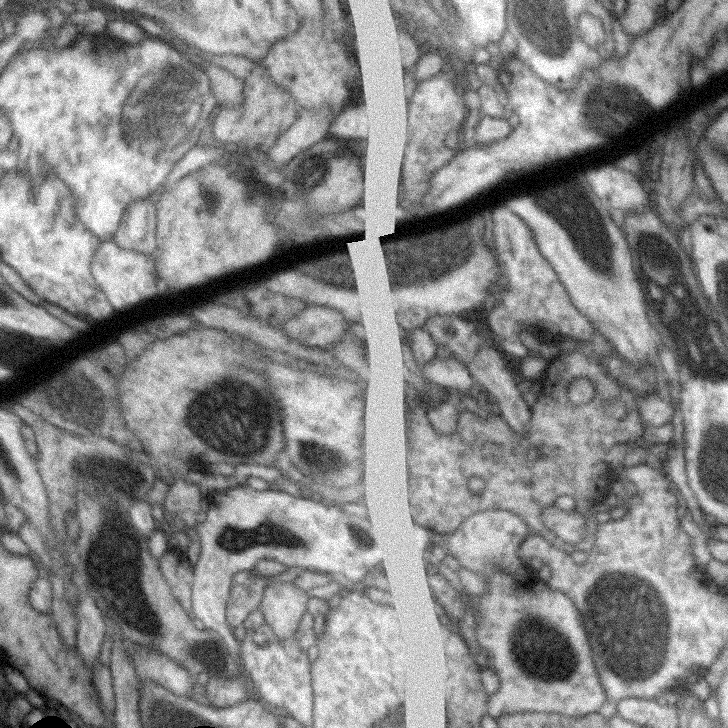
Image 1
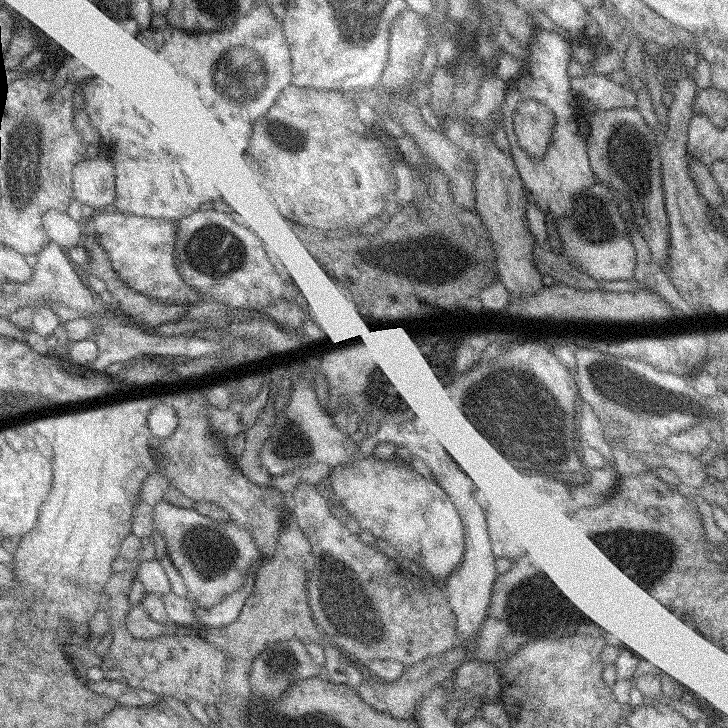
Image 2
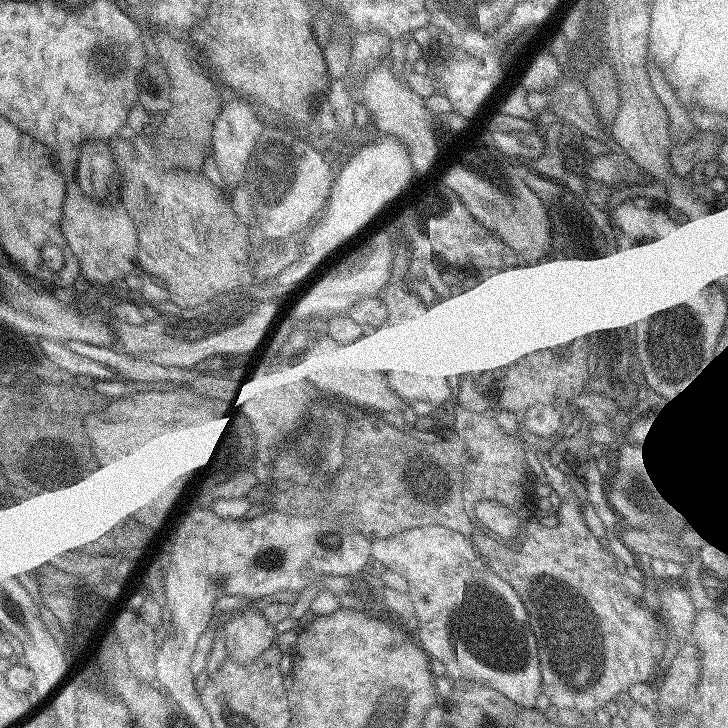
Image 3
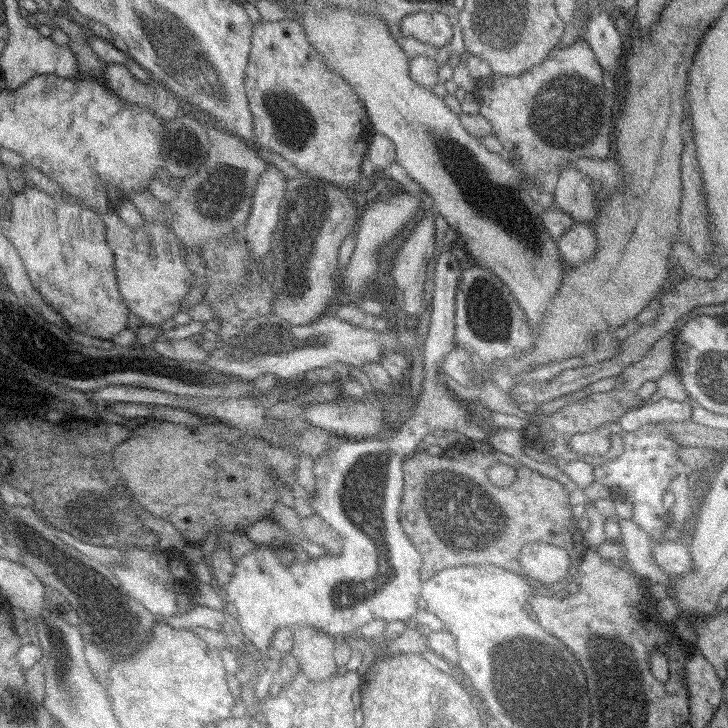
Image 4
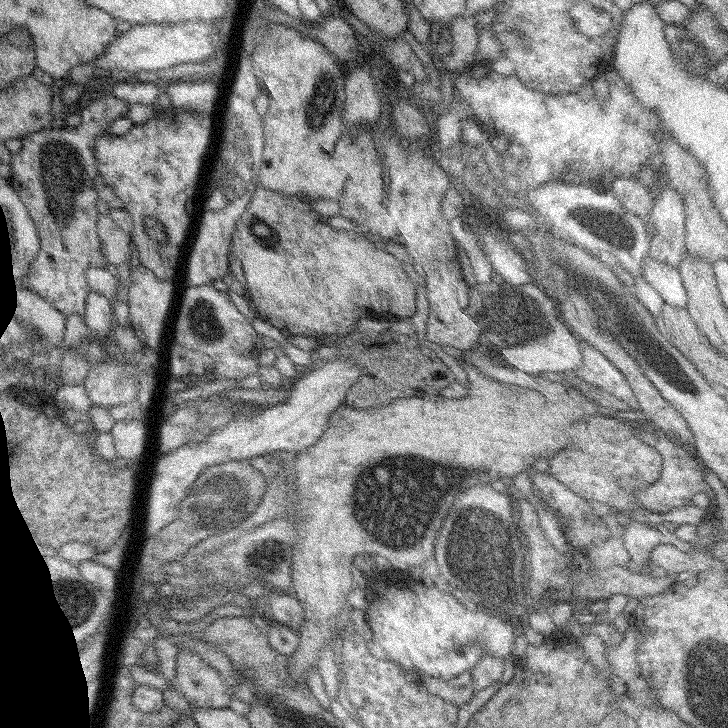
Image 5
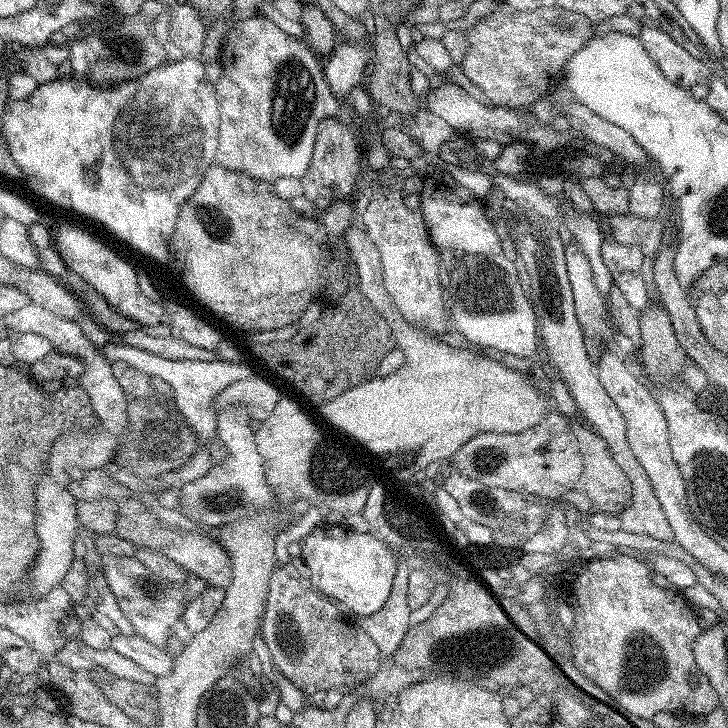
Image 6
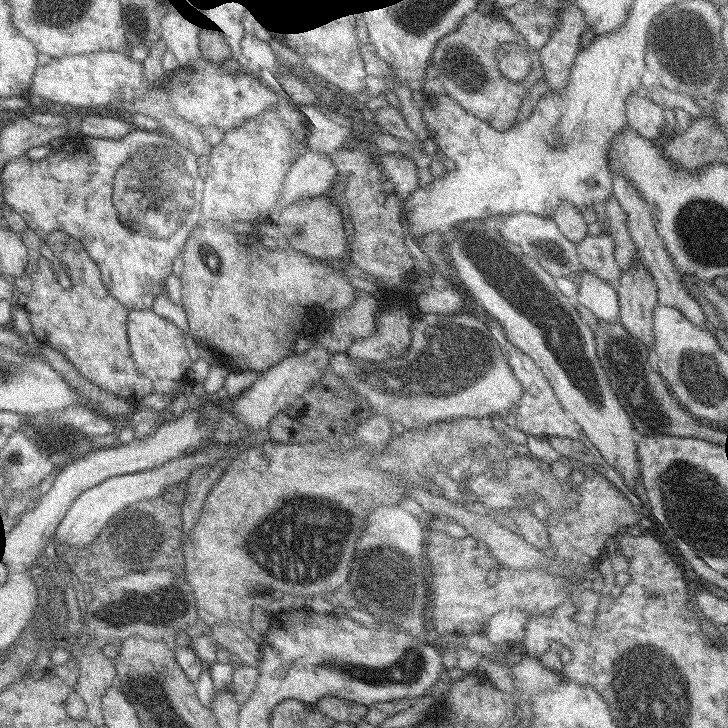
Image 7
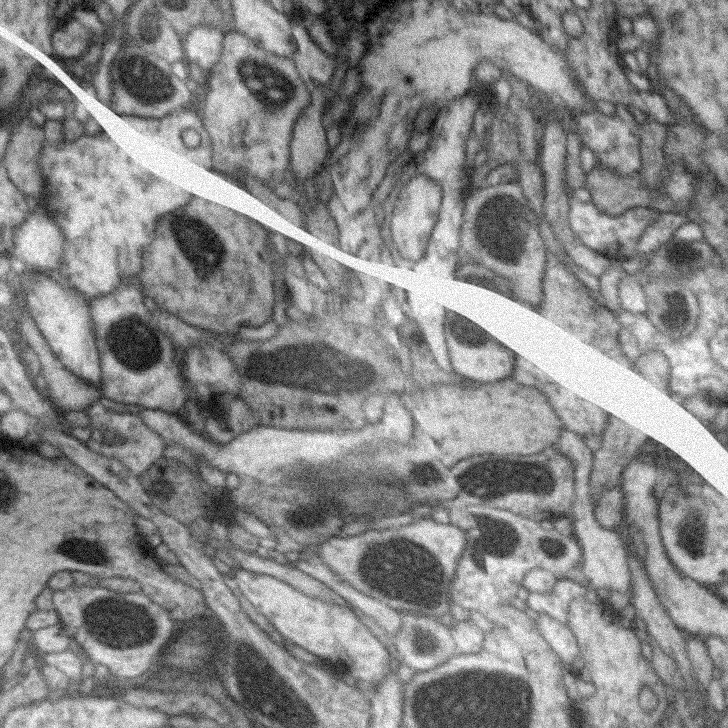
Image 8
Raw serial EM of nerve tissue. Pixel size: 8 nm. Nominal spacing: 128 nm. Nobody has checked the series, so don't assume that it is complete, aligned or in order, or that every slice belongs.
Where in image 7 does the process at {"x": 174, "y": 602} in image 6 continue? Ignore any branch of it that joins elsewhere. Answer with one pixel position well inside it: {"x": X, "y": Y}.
{"x": 121, "y": 716}

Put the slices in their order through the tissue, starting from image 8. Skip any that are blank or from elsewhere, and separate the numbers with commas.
8, 2, 6, 5, 7, 1, 3, 4

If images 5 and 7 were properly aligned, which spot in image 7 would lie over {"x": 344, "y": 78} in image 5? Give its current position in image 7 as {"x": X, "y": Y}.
{"x": 309, "y": 136}

